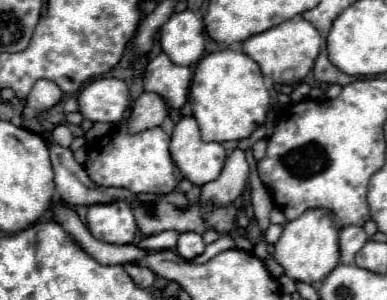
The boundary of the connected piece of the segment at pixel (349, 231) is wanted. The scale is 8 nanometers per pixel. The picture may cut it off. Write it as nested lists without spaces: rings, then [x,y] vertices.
[[[349,225],[341,229],[339,233],[339,251],[341,251],[341,263],[353,263],[357,251],[367,243],[367,233],[363,227]]]

